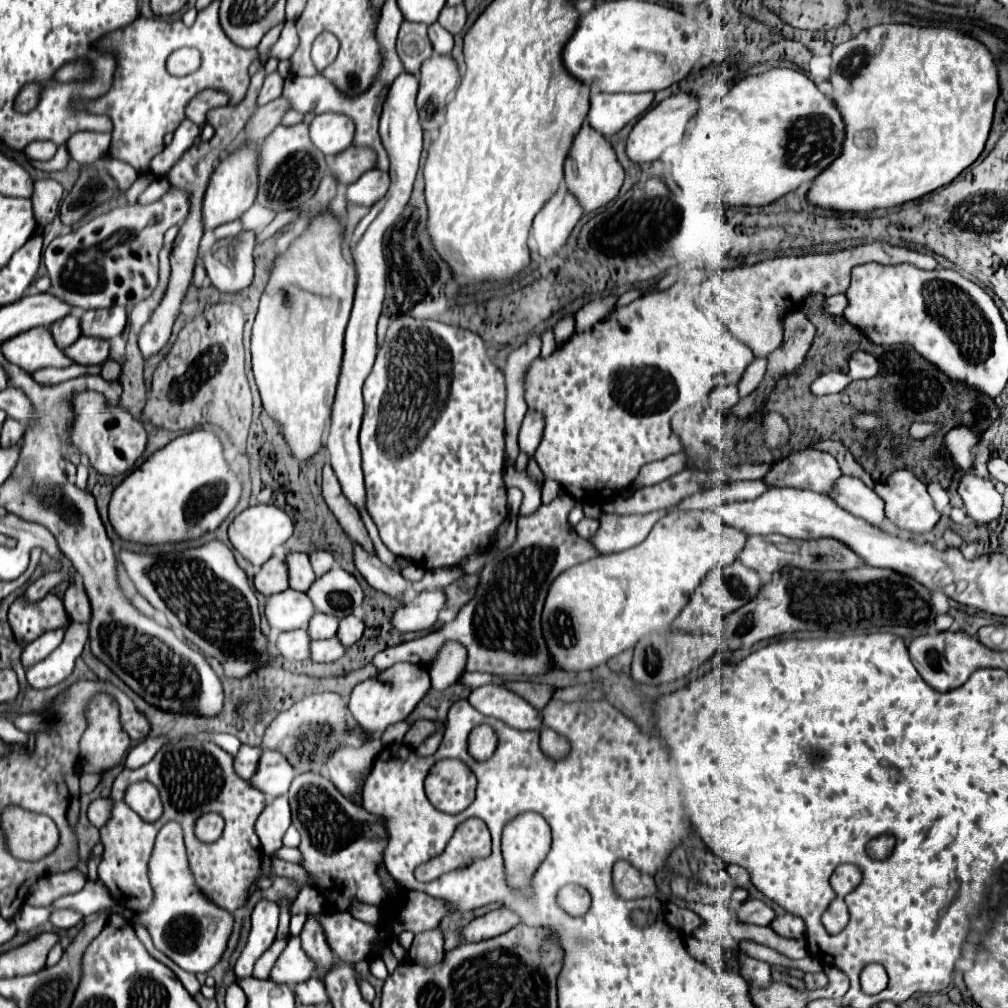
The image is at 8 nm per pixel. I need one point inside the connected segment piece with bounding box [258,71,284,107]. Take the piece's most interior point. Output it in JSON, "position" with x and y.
{"position":[272,87]}

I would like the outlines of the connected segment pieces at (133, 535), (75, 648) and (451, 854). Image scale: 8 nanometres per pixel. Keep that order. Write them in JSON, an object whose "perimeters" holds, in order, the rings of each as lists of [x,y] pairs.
{"perimeters":[[[[196,429],[150,455],[116,487],[110,499],[110,523],[122,539],[144,545],[196,539],[214,531],[240,495],[242,479],[226,463],[220,437],[210,429]]],[[[70,623],[60,647],[56,647],[48,657],[26,669],[28,683],[36,689],[46,689],[70,677],[74,671],[74,661],[80,657],[86,639],[88,639],[88,625]]],[[[468,819],[466,825],[458,825],[452,839],[448,841],[446,849],[444,849],[444,863],[442,867],[438,869],[440,873],[436,875],[444,875],[448,871],[454,871],[454,869],[462,869],[468,865],[468,861],[474,861],[474,859],[484,859],[490,855],[490,833],[488,833],[488,827],[484,823],[480,823],[480,819]]]]}

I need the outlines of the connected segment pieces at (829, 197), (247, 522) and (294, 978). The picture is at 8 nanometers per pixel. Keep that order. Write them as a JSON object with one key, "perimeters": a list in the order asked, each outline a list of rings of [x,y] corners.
{"perimeters":[[[[876,25],[832,49],[832,103],[844,119],[844,151],[814,179],[806,201],[838,213],[870,213],[920,199],[948,185],[984,149],[998,99],[996,65],[988,49],[956,31],[912,25]]],[[[254,505],[244,509],[228,527],[228,537],[230,543],[234,545],[234,549],[246,557],[254,567],[262,567],[272,555],[276,547],[282,547],[294,531],[294,523],[292,519],[278,507],[274,505]]],[[[290,937],[288,945],[284,949],[284,953],[280,955],[280,959],[276,961],[270,979],[276,983],[286,983],[286,985],[294,985],[294,983],[302,983],[304,979],[310,979],[316,975],[316,961],[310,959],[300,943],[300,937]]]]}

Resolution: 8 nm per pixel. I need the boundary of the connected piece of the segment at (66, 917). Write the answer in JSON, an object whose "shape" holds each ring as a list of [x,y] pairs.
{"shape":[[[62,909],[62,911],[56,911],[50,921],[52,921],[52,925],[58,927],[58,929],[70,929],[70,927],[74,927],[78,921],[82,921],[82,915],[80,915],[78,911]]]}

